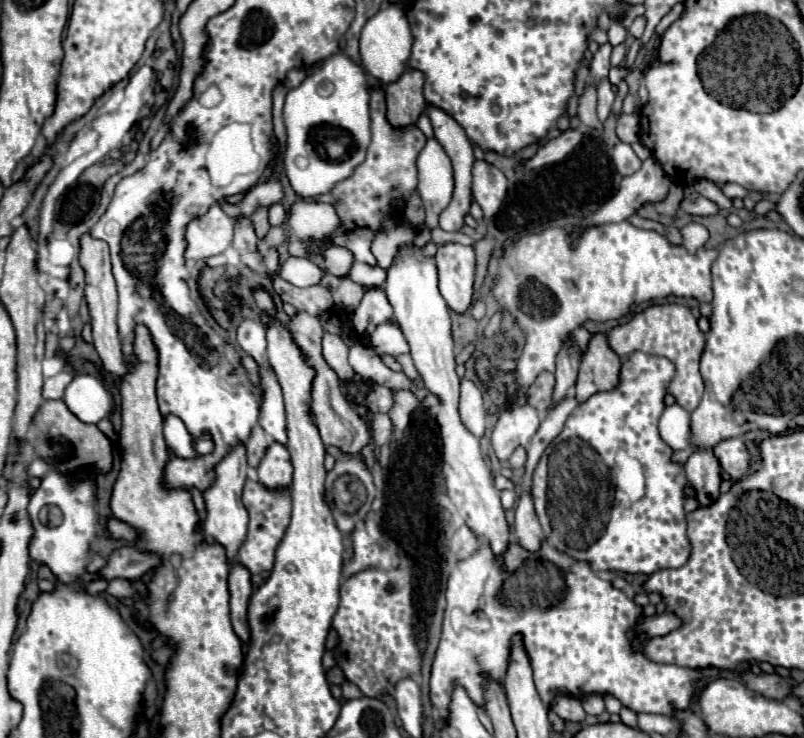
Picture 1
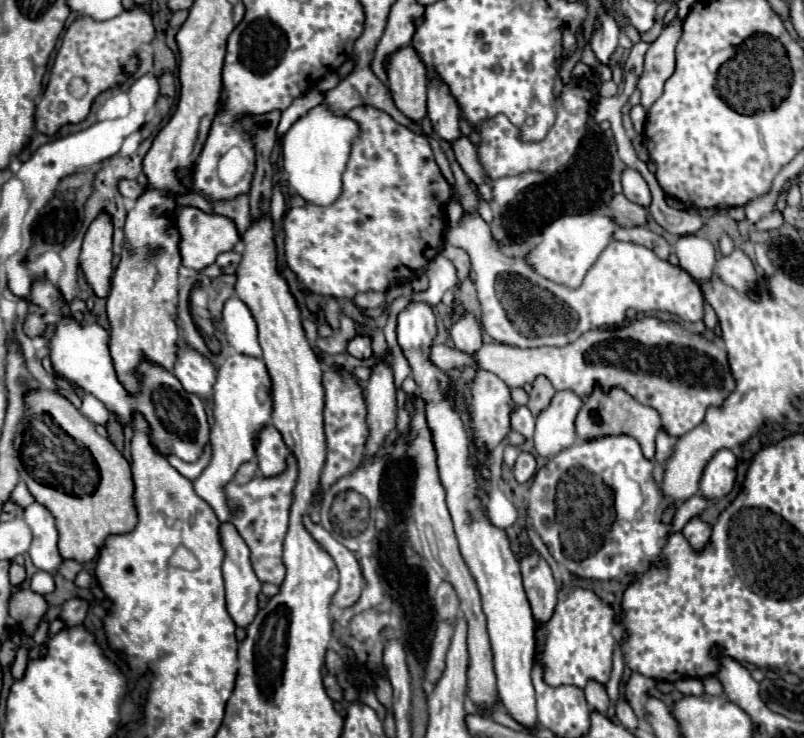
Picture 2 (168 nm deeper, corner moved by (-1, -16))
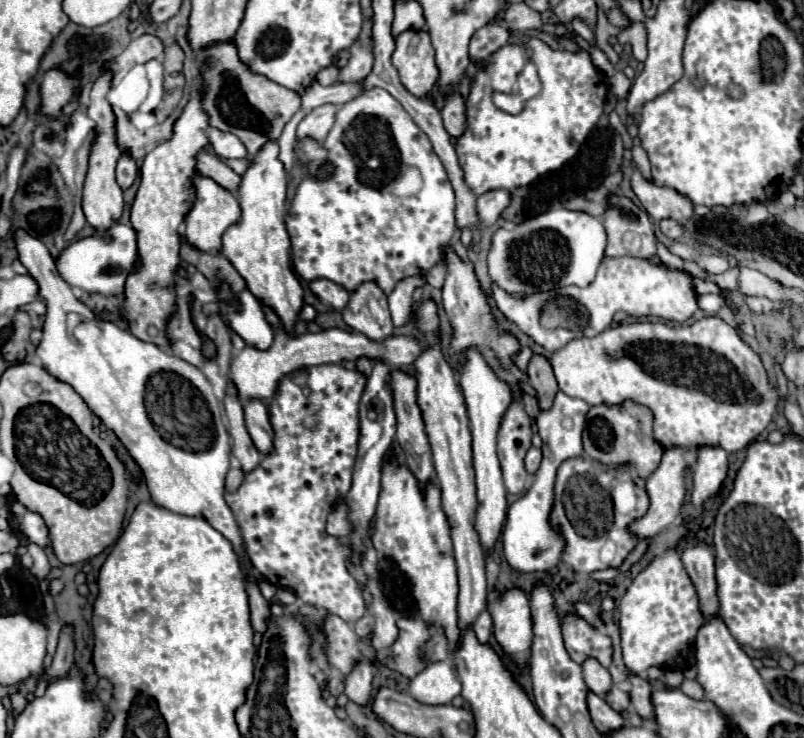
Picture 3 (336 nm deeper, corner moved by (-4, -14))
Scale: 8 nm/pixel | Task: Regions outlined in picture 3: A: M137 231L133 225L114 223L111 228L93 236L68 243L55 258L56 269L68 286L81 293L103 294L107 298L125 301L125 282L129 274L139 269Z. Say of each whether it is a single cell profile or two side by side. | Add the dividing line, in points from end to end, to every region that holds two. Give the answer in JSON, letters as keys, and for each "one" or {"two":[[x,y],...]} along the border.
{"A":"one"}

